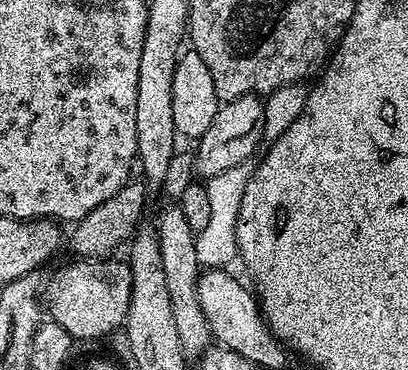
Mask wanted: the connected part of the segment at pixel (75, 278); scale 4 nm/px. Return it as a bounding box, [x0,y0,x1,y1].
[46,258,132,342]

